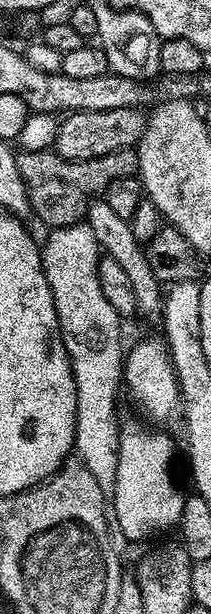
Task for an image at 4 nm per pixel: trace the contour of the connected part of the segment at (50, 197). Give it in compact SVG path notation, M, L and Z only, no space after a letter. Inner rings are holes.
M134 148L117 150L108 152L108 156L73 162L64 160L64 156L60 156L53 149L40 152L22 150L16 157L16 168L20 168L20 180L24 180L33 217L38 217L46 228L71 226L85 219L86 209L91 201L105 195L106 189L113 182L137 175L138 152Z

